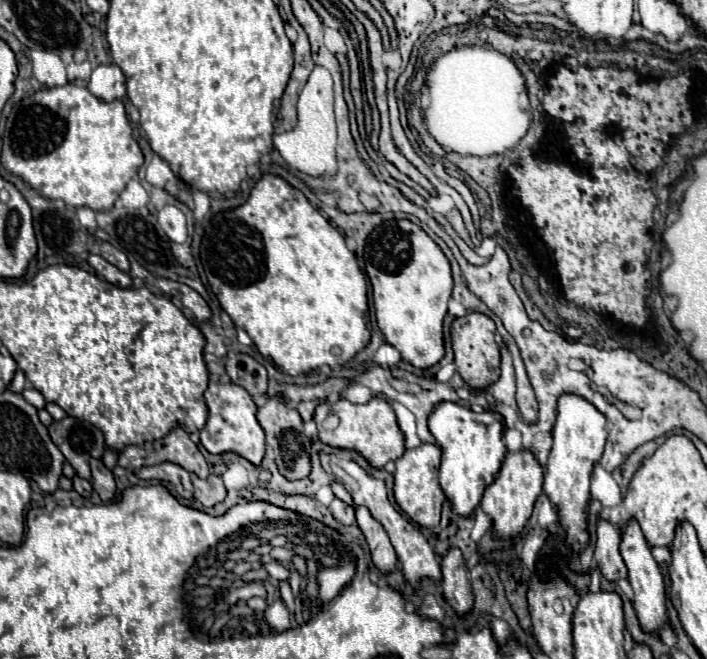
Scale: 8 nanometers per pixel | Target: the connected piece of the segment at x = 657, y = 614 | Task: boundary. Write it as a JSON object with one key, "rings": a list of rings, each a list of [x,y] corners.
{"rings":[[[627,524],[627,528],[623,528],[623,536],[621,536],[621,556],[627,564],[629,570],[629,582],[633,586],[635,592],[635,612],[637,618],[641,622],[643,632],[653,632],[659,634],[663,626],[669,624],[669,616],[667,616],[667,604],[665,604],[665,582],[663,582],[663,574],[659,564],[655,562],[651,548],[647,544],[647,540],[643,540],[643,532],[639,532],[637,524]]]}

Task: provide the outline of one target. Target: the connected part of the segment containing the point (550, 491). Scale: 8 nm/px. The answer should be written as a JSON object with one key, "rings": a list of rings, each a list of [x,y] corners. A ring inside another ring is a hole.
{"rings":[[[563,394],[559,398],[557,410],[559,414],[553,428],[553,448],[549,452],[549,462],[545,468],[543,492],[557,508],[559,524],[565,528],[565,546],[569,546],[573,554],[579,554],[589,542],[587,532],[587,506],[591,500],[589,478],[593,466],[603,456],[603,448],[607,442],[607,418],[593,404],[587,404],[587,400],[575,394]]]}

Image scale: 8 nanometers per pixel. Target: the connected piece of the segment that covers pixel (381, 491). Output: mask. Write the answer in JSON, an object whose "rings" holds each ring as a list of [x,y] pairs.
{"rings":[[[349,462],[349,470],[345,474],[345,488],[349,490],[349,494],[353,496],[355,504],[357,506],[365,506],[371,516],[385,528],[385,532],[389,534],[391,538],[391,544],[397,552],[397,560],[399,560],[399,566],[407,578],[407,582],[413,586],[413,588],[419,588],[421,586],[421,580],[423,578],[429,578],[433,582],[441,582],[441,566],[439,566],[439,558],[435,556],[433,548],[429,546],[427,538],[401,514],[393,508],[393,504],[389,502],[389,496],[387,496],[387,488],[385,488],[385,482],[383,480],[375,480],[373,476],[369,476],[361,466],[357,466],[355,462]]]}

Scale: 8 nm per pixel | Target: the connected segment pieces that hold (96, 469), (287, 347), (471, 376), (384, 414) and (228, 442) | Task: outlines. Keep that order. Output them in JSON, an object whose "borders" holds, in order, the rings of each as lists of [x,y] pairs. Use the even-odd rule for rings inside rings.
{"borders":[[[[91,460],[91,476],[93,490],[99,494],[99,498],[103,502],[111,502],[115,498],[115,480],[111,470],[107,470],[101,460]]],[[[265,174],[243,206],[207,220],[201,262],[211,290],[233,324],[249,334],[261,356],[271,358],[289,376],[319,372],[321,366],[343,366],[371,340],[367,282],[357,258],[345,246],[341,232],[279,176]]],[[[469,312],[467,316],[457,318],[451,326],[451,340],[453,340],[453,350],[455,350],[457,372],[477,394],[481,394],[487,386],[499,380],[501,354],[495,344],[495,322],[489,316]]],[[[375,396],[369,404],[361,406],[361,404],[351,404],[349,400],[339,400],[337,404],[329,404],[329,402],[321,402],[317,406],[317,414],[315,414],[315,422],[319,428],[319,440],[327,446],[333,448],[347,448],[347,450],[355,450],[359,452],[373,468],[383,468],[389,460],[397,460],[399,456],[403,456],[405,452],[405,440],[403,434],[397,426],[395,420],[395,412],[393,408],[379,396]],[[327,414],[337,414],[339,416],[339,426],[333,432],[327,432],[321,422]]],[[[217,384],[217,390],[213,390],[207,398],[209,406],[209,420],[205,428],[199,432],[199,440],[203,448],[209,454],[223,454],[223,452],[235,452],[249,460],[251,464],[259,466],[265,456],[265,432],[259,426],[255,414],[257,406],[249,392],[245,388],[239,388],[237,384]],[[213,414],[219,416],[219,422],[213,422]]]]}

